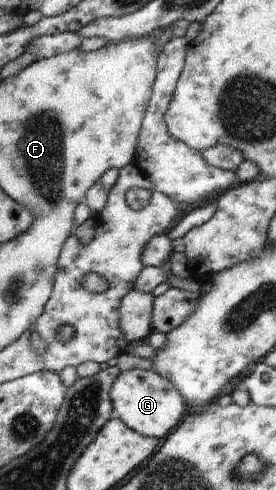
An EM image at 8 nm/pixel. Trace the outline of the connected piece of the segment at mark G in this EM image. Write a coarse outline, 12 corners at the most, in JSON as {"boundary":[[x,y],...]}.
{"boundary":[[155,371],[120,372],[110,397],[115,418],[164,440],[187,410]]}

